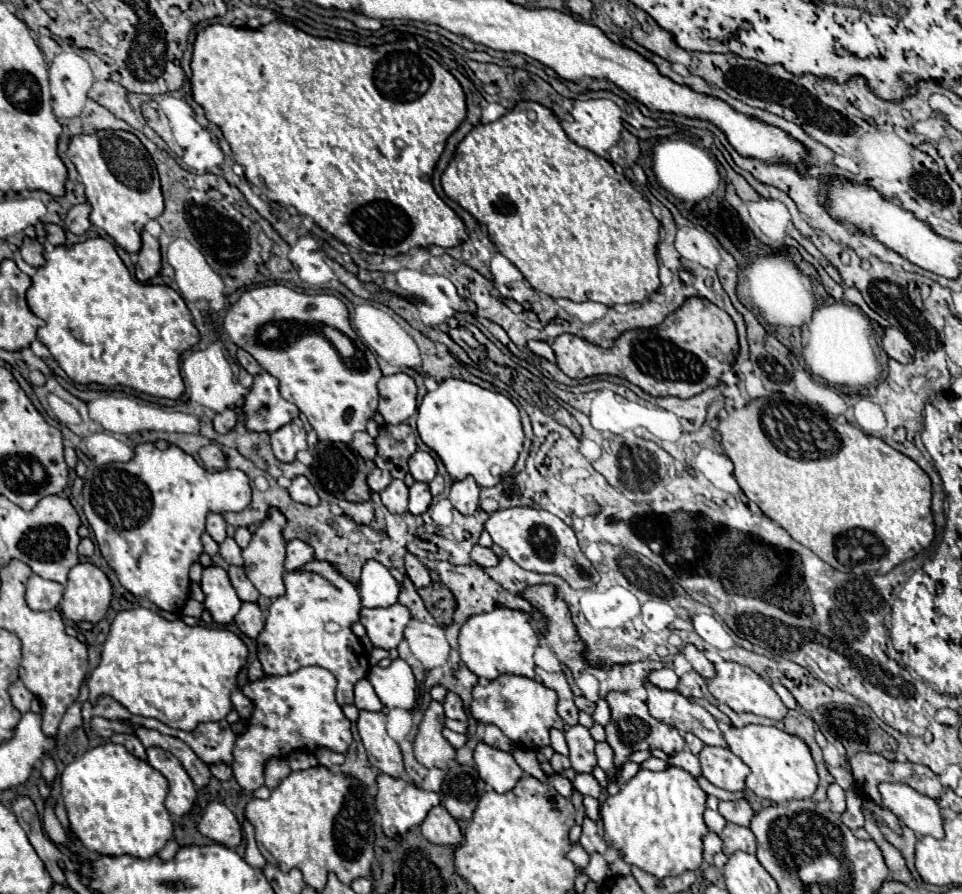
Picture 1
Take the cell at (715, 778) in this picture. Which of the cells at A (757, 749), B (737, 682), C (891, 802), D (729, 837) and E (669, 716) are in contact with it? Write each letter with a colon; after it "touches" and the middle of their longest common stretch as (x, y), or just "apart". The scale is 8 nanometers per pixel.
A: touches (743, 762)
B: apart
C: apart
D: apart
E: touches (715, 745)

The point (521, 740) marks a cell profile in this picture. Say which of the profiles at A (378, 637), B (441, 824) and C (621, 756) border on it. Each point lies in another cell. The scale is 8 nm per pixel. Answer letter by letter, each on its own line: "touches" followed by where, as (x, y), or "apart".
A: apart
B: apart
C: apart

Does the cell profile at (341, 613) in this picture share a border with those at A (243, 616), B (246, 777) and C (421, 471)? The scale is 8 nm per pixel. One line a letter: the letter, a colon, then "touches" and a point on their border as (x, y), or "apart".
A: touches (263, 625)
B: touches (319, 666)
C: apart

